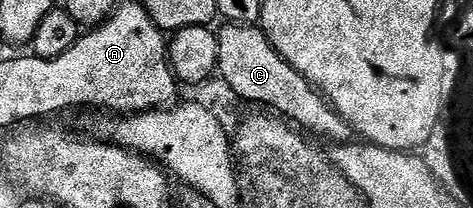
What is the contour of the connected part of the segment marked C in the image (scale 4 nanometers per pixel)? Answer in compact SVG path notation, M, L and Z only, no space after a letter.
M223 25L223 28L218 28L217 34L217 75L227 82L228 89L237 98L244 99L247 103L260 103L263 106L260 108L270 109L276 116L290 121L304 132L312 131L323 139L331 139L332 144L346 143L352 138L353 132L349 124L333 110L316 87L305 81L305 77L301 77L301 73L297 73L293 65L289 65L289 61L285 61L285 57L281 57L277 49L273 49L262 26Z

